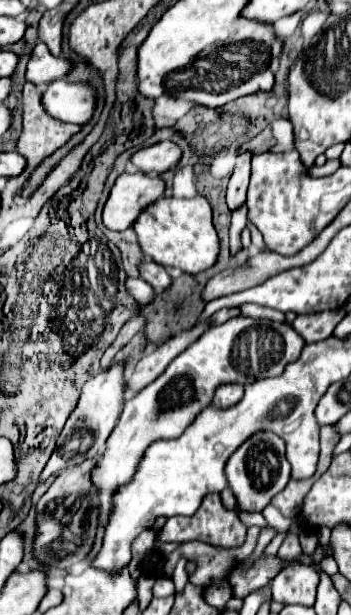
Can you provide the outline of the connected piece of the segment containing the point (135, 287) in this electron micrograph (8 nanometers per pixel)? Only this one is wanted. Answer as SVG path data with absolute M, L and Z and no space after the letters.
M127 279L127 291L137 299L137 303L139 305L147 305L147 303L151 303L151 299L155 297L155 293L153 293L153 287L147 283L147 281L143 281L143 279Z

